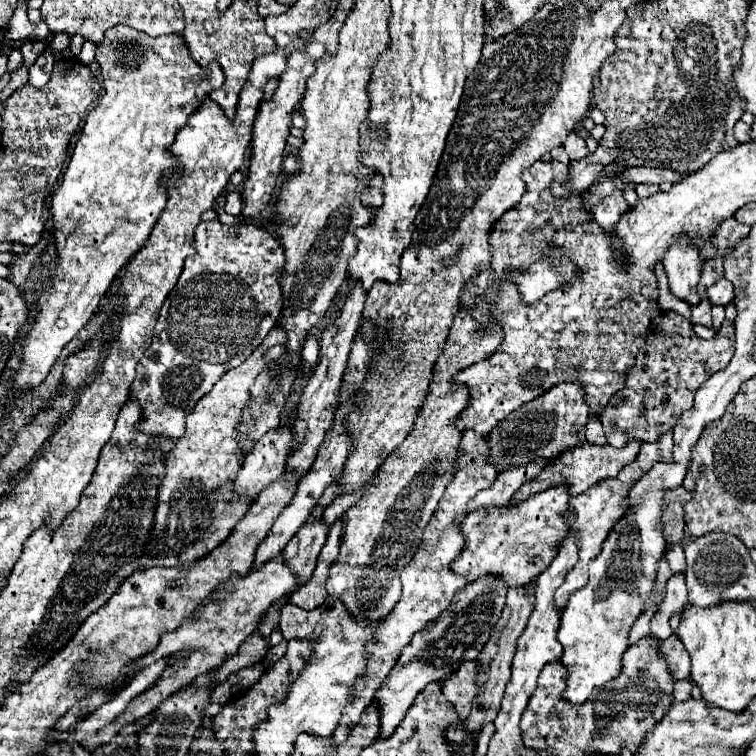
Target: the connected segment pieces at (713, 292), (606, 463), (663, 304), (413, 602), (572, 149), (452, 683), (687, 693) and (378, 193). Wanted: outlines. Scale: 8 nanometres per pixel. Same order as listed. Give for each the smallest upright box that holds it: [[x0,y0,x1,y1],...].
[[707,278,735,304],[511,440,641,504],[654,262,691,322],[333,430,501,744],[563,132,589,160],[441,660,483,720],[675,680,693,702],[363,188,383,208]]

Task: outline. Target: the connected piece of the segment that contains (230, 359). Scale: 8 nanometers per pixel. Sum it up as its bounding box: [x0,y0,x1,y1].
[131,218,285,438]

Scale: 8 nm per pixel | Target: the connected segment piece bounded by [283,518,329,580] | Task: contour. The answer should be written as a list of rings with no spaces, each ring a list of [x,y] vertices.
[[[317,518],[313,522],[305,522],[289,540],[283,552],[287,552],[287,564],[291,564],[291,568],[295,568],[299,576],[307,576],[307,580],[311,578],[319,552],[327,540],[327,534],[329,526],[323,518]]]

